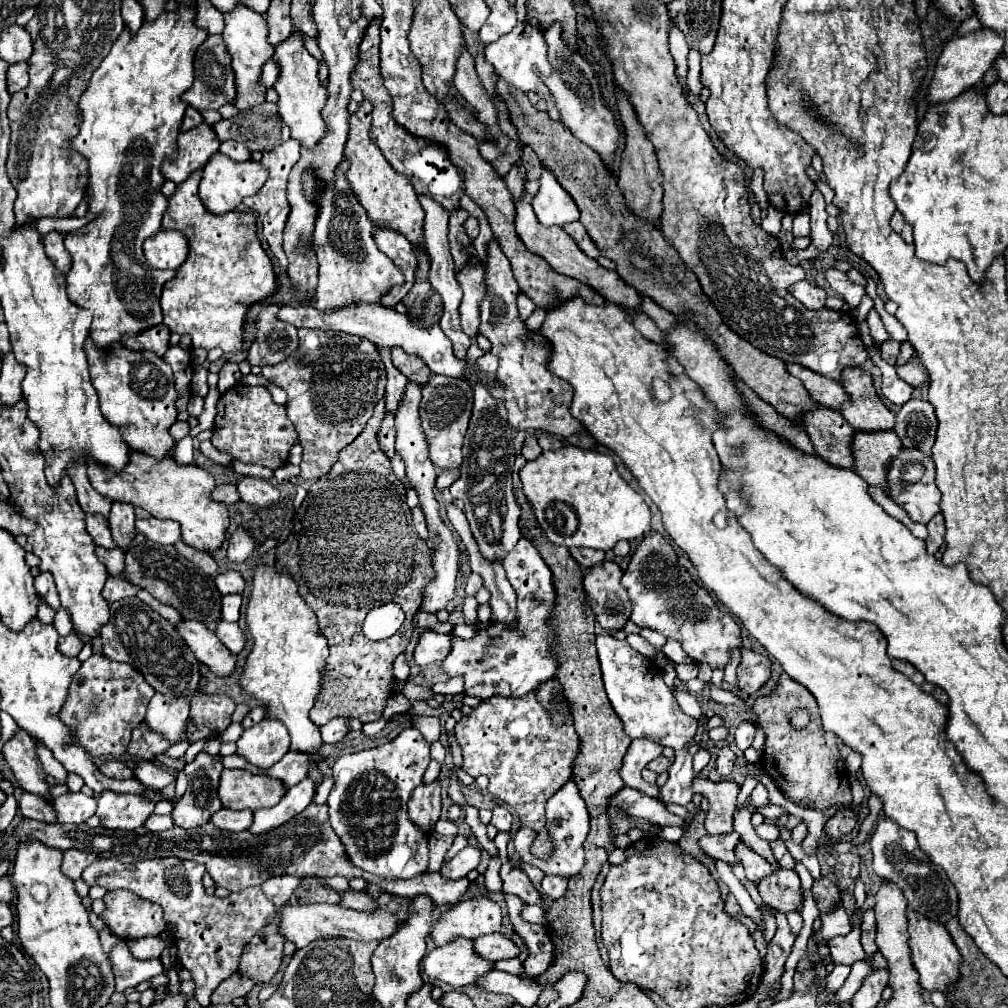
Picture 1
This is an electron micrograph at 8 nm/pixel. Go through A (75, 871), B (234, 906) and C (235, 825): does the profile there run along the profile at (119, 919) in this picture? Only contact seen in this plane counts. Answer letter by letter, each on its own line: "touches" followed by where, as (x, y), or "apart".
A: apart
B: touches (144, 899)
C: apart

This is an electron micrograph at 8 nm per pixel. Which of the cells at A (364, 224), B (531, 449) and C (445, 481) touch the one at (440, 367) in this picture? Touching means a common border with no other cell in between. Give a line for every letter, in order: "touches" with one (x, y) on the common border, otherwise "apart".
A: touches (345, 307)
B: apart
C: apart

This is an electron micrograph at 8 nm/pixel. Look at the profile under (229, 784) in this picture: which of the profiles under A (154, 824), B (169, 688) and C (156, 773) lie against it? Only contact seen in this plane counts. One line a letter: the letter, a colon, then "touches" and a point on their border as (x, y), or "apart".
A: apart
B: apart
C: apart

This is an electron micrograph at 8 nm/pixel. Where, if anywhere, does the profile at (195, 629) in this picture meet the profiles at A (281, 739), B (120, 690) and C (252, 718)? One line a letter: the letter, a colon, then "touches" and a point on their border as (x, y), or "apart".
A: apart
B: apart
C: apart

